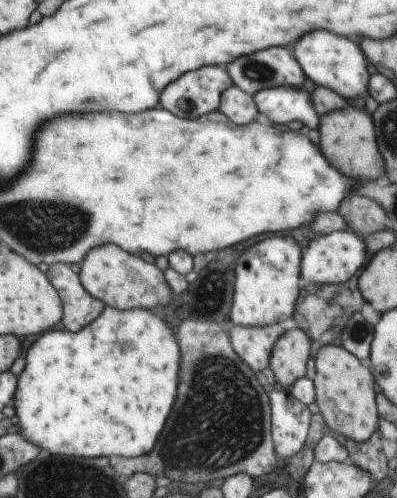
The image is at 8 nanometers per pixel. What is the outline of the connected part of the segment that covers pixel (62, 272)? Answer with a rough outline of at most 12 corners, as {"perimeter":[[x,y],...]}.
{"perimeter":[[70,265],[48,269],[60,288],[68,331],[82,331],[106,305]]}

